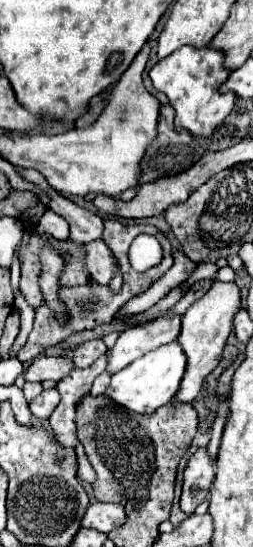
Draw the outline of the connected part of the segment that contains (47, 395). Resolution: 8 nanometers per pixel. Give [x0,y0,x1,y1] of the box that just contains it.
[29,389,59,419]

